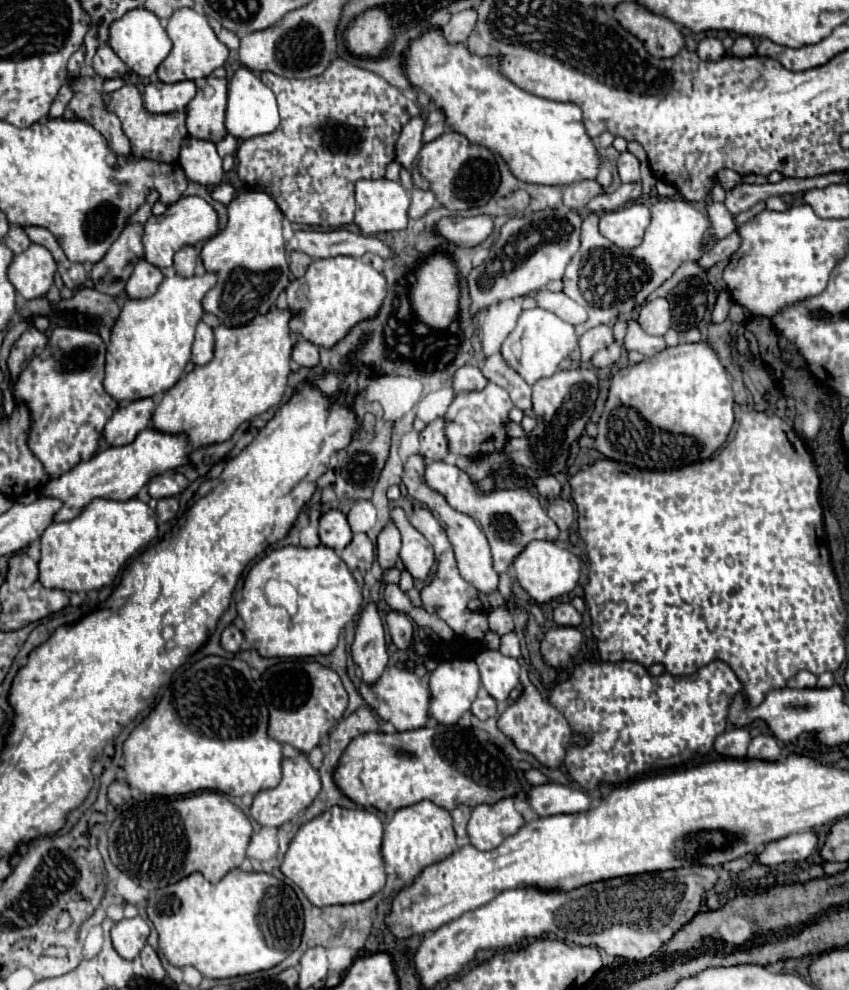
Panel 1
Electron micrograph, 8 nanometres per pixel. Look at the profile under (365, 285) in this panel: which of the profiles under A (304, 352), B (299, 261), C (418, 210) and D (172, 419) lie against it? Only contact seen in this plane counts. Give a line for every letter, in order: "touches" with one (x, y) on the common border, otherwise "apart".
A: touches (309, 341)
B: touches (305, 271)
C: apart
D: touches (291, 320)

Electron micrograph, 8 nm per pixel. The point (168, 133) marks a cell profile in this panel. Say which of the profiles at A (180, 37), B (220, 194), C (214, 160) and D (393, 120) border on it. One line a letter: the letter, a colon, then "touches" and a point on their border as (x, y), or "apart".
A: apart
B: apart
C: touches (180, 150)
D: apart

